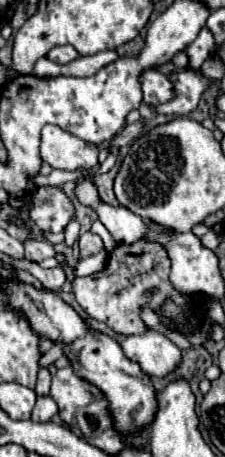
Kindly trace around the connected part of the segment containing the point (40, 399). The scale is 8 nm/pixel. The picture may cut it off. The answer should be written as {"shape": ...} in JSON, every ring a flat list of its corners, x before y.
{"shape":[[38,395,32,411,32,421,50,421,52,415,58,413,58,405,50,395]]}

